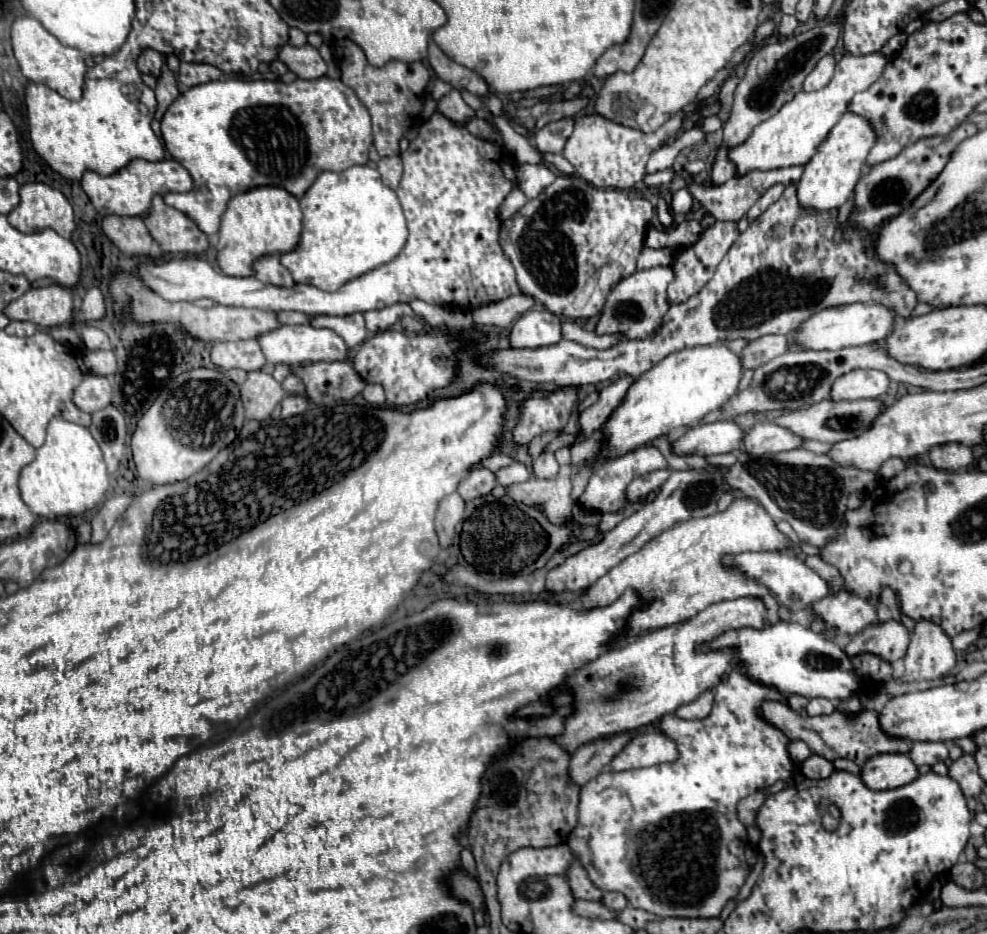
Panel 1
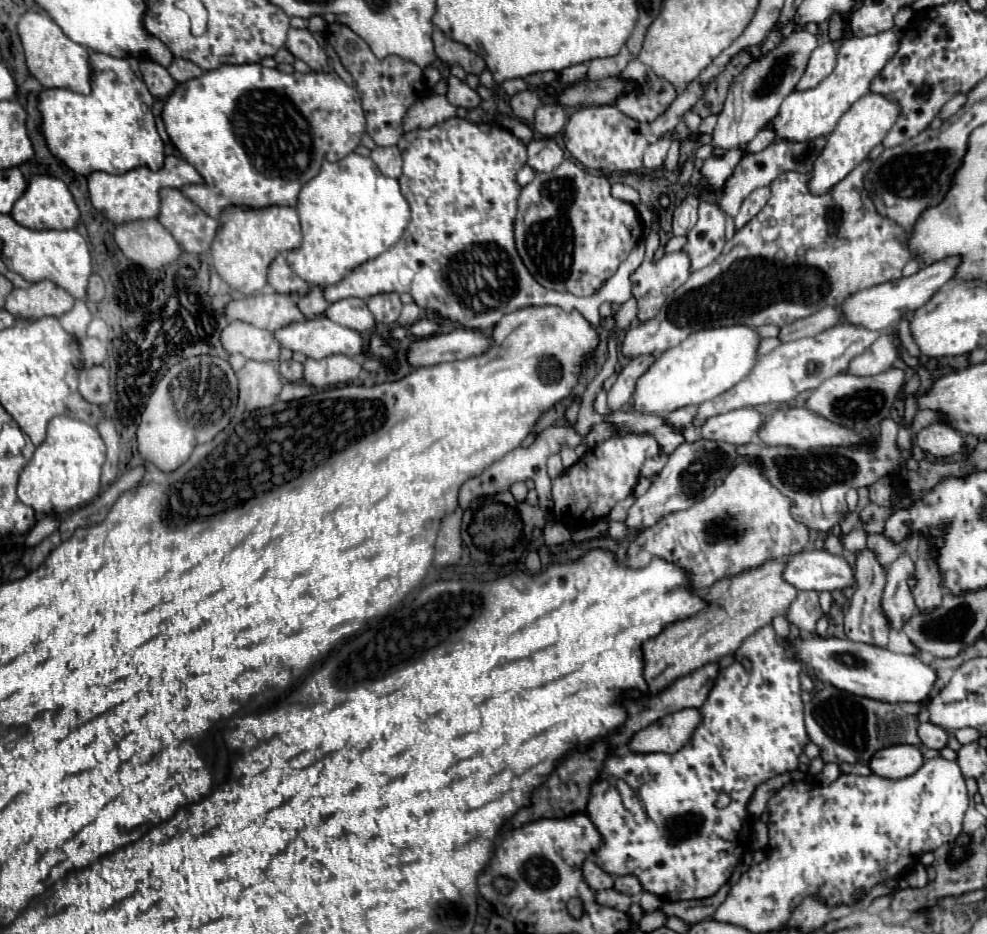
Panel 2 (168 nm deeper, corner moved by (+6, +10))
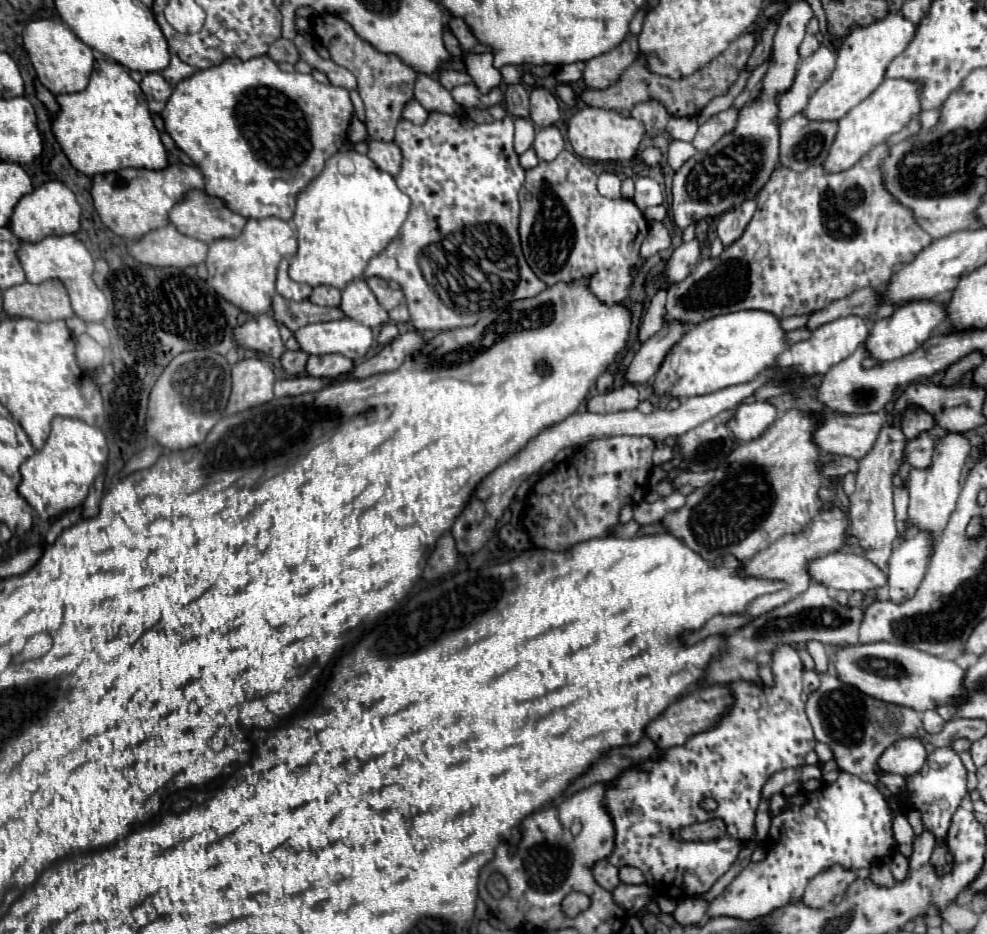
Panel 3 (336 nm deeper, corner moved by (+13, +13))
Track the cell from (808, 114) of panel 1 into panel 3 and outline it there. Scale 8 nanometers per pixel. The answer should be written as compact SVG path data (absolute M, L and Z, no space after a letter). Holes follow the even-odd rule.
M890 12L886 18L876 20L870 26L854 28L840 44L834 74L810 98L808 106L804 108L804 116L810 120L840 120L848 110L868 98L884 82L886 68L894 56L906 50L916 28L918 26L906 20L900 12Z

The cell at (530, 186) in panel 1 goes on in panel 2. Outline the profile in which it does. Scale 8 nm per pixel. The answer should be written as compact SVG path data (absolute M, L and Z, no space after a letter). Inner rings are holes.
M539 139L527 145L527 165L535 173L553 171L561 161L563 161L563 151L551 139Z

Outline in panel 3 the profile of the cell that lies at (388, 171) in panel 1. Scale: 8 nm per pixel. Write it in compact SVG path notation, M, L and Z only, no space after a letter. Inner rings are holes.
M370 140L370 150L368 150L368 158L384 172L390 172L392 176L396 176L400 172L402 166L402 152L394 142L378 142L378 140Z

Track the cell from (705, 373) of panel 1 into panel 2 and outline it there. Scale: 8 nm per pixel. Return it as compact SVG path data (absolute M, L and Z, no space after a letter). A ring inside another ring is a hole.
M733 325L709 331L697 331L689 339L681 341L677 347L663 351L645 375L637 381L637 391L633 393L633 411L641 415L661 415L677 411L687 405L701 405L737 385L757 361L759 337L751 327Z

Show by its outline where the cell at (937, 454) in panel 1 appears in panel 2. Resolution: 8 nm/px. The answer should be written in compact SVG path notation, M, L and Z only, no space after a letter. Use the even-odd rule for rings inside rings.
M935 423L917 433L915 445L935 459L945 459L963 451L963 437L949 425Z

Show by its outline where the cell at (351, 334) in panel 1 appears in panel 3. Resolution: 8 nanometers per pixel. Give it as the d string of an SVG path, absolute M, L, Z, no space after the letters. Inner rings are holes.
M354 280L346 286L346 290L342 290L340 308L350 320L370 328L382 326L390 320L388 312L378 304L374 292L370 292L366 280Z

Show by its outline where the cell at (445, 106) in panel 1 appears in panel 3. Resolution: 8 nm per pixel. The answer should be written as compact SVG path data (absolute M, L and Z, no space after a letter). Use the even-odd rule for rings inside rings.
M464 84L464 86L456 86L454 90L452 90L452 98L460 104L460 106L464 106L464 108L484 108L486 104L484 104L484 100L482 100L482 96L480 96L480 92L478 92L478 104L476 104L476 86L474 84Z

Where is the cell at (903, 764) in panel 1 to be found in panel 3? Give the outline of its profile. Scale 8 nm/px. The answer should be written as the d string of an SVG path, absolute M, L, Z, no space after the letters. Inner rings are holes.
M906 738L892 744L878 760L878 768L884 772L912 776L922 770L926 762L926 748L918 738Z

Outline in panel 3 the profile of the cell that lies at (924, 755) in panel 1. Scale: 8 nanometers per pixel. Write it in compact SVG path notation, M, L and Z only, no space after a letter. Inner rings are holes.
M936 710L924 712L922 714L922 722L924 722L924 728L926 728L928 734L938 734L944 728L944 724L946 724L946 720Z

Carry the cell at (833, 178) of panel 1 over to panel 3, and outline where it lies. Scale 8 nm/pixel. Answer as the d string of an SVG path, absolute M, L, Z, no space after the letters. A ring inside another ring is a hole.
M888 78L884 80L864 102L854 106L842 120L838 120L838 134L832 144L830 156L824 162L824 168L830 172L842 172L852 168L870 148L882 144L892 134L900 132L906 124L910 124L920 114L920 92L922 84L914 80L902 80L902 78Z

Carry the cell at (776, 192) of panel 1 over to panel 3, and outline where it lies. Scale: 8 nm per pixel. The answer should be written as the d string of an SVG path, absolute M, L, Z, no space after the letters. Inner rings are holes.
M746 200L744 204L740 204L740 212L734 212L730 216L728 216L728 212L724 212L720 216L716 232L718 232L718 238L722 240L724 248L728 248L734 240L738 240L744 234L748 222L754 216L754 210L756 210L756 202L754 200Z

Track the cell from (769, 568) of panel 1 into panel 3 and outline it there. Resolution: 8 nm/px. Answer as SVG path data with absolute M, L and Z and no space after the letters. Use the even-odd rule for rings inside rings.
M834 552L830 556L810 562L810 574L814 580L828 588L846 592L874 592L886 586L886 572L874 562L866 560L864 554Z

